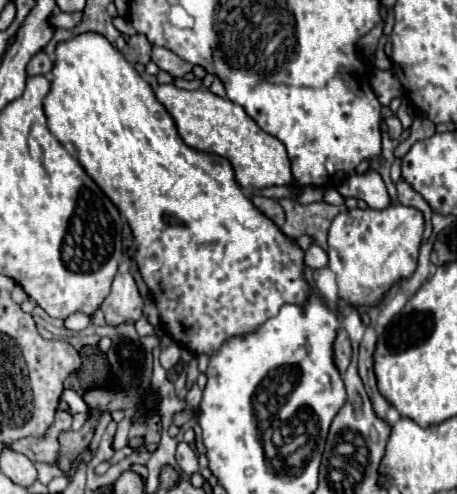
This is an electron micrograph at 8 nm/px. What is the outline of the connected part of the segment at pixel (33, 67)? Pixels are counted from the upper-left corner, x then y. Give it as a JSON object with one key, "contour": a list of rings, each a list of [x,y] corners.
{"contour":[[[38,52],[36,56],[32,56],[32,60],[28,62],[28,76],[48,76],[52,70],[52,60],[44,54],[44,52]]]}

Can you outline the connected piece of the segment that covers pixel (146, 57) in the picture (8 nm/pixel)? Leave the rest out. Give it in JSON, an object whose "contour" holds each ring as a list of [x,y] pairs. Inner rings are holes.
{"contour":[[[140,34],[132,36],[132,38],[128,40],[128,46],[130,46],[130,52],[134,54],[134,60],[136,60],[138,64],[148,64],[148,62],[150,62],[152,44],[148,42],[146,36],[140,36]]]}

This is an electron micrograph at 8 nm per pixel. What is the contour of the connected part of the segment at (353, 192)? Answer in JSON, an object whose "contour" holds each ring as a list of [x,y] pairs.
{"contour":[[[368,172],[362,176],[348,176],[340,186],[338,192],[348,198],[354,196],[358,200],[364,200],[374,210],[384,210],[390,204],[390,196],[386,192],[386,186],[376,172]]]}

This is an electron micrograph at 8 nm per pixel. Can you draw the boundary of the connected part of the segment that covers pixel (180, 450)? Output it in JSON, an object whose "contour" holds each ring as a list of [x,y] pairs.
{"contour":[[[186,442],[178,444],[176,460],[178,460],[178,466],[182,468],[182,472],[186,476],[190,476],[192,472],[198,472],[198,458],[196,458],[196,452],[192,450],[190,444],[186,444]]]}

